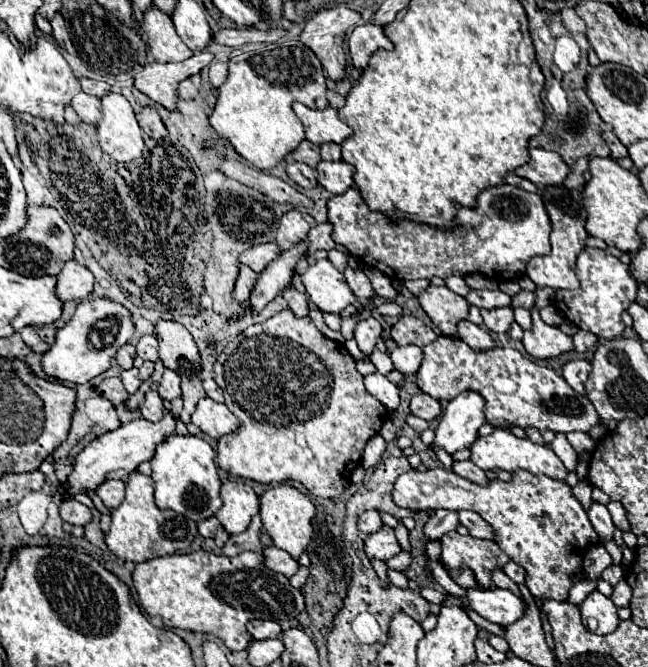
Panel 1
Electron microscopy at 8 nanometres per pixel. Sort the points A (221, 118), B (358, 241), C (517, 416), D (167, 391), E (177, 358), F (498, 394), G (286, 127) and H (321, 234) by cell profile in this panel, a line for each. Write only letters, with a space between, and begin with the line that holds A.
A G
B
C F
D
E
H

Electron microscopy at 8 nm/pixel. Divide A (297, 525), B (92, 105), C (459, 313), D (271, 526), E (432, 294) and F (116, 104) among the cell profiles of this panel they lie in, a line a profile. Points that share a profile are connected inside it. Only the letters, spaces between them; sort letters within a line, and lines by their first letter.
A D
B
C E
F

